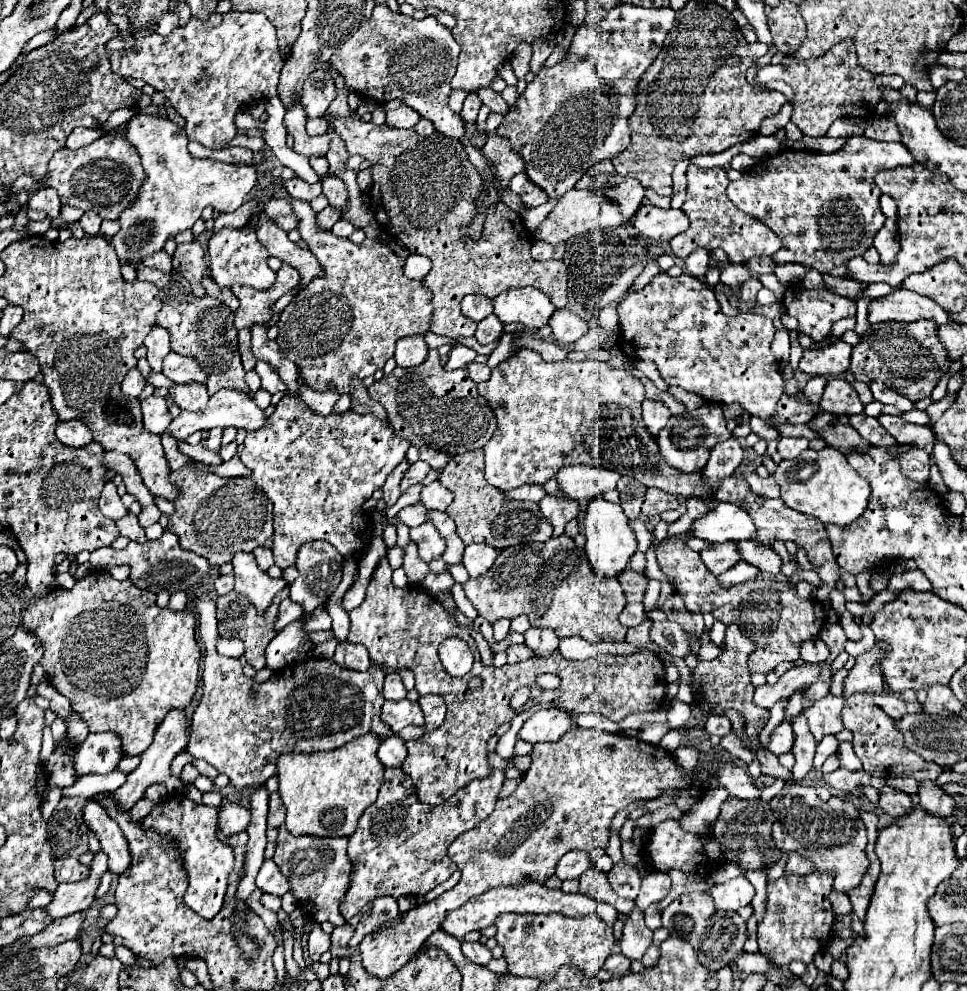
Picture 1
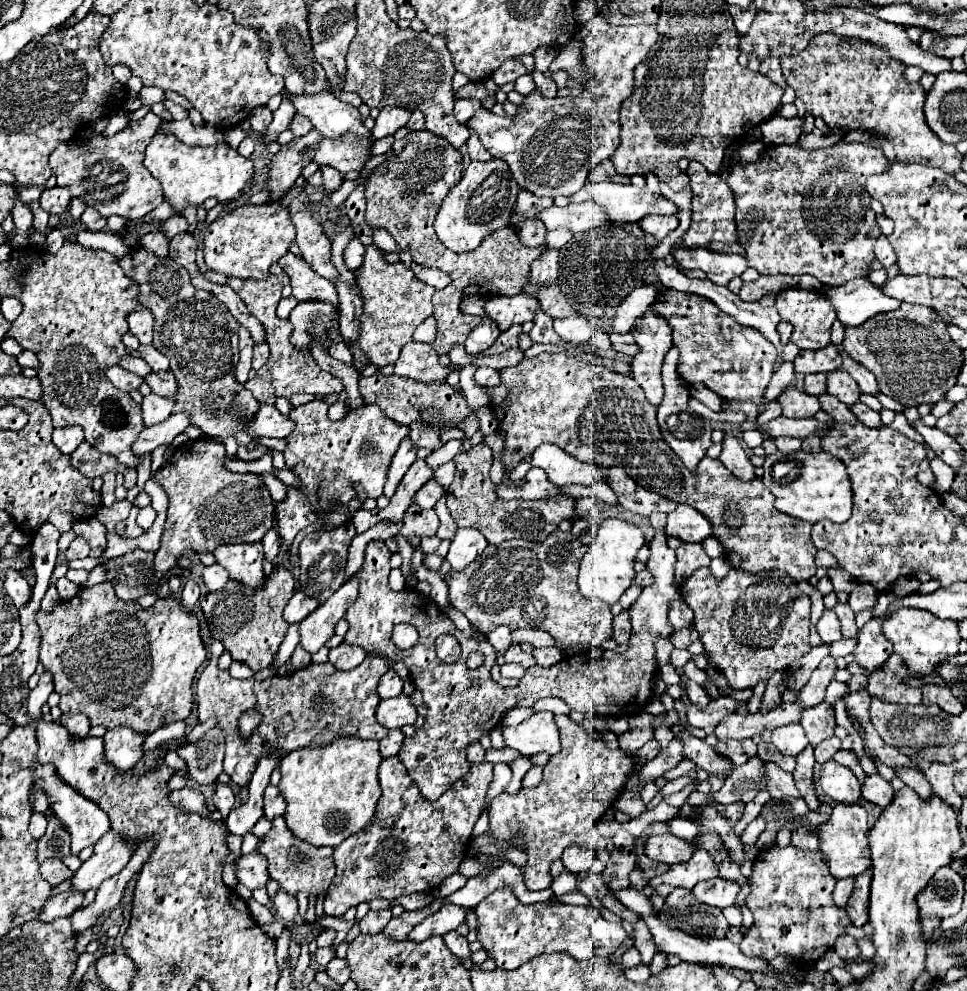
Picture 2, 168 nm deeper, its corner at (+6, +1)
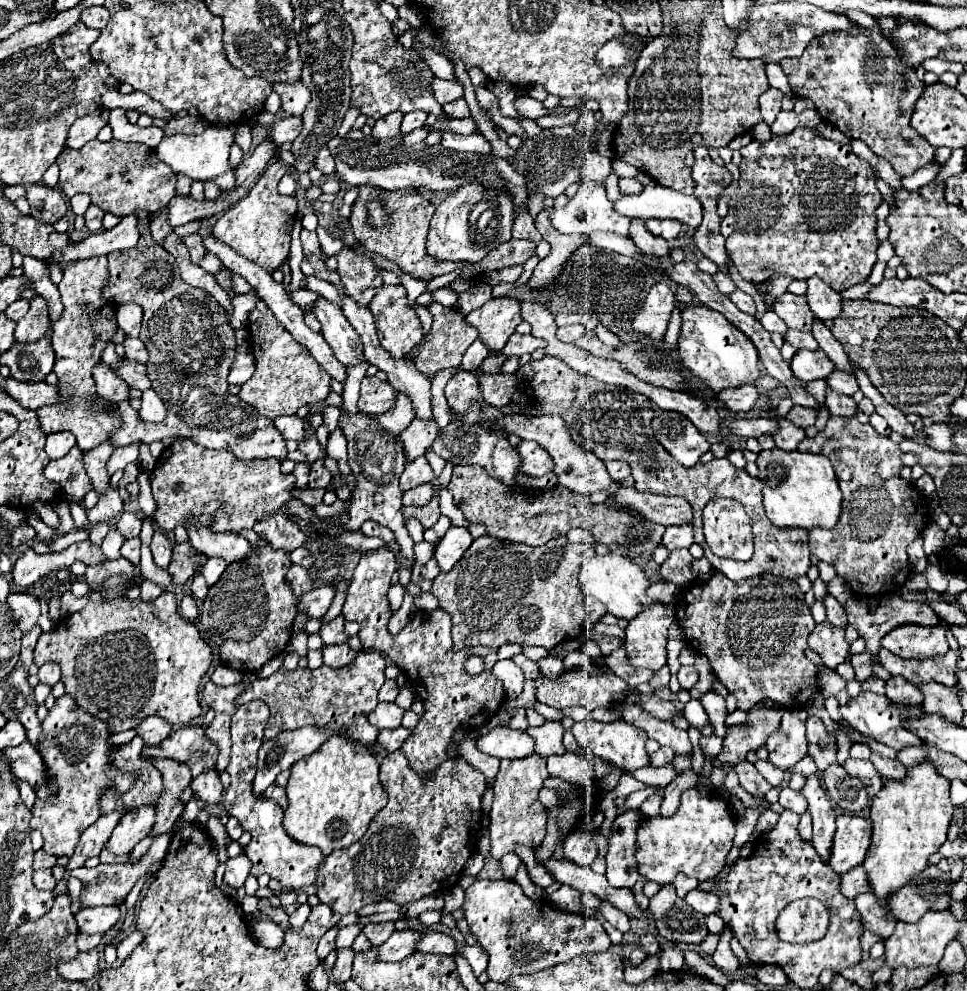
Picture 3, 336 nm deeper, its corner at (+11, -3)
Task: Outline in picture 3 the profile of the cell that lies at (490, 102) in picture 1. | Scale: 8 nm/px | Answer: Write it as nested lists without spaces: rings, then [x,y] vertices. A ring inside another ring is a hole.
[[[434,78],[434,82],[432,82],[432,94],[436,94],[436,100],[438,100],[440,104],[448,104],[448,102],[452,102],[452,100],[462,98],[464,88],[462,88],[462,84],[456,82],[456,80],[448,82],[448,80]]]

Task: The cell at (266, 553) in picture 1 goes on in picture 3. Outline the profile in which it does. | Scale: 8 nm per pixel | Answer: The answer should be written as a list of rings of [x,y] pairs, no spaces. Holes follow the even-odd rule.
[[[280,510],[280,514],[272,514],[272,518],[264,518],[264,522],[256,522],[254,530],[264,536],[276,550],[282,548],[292,552],[308,542],[296,520],[284,510]]]

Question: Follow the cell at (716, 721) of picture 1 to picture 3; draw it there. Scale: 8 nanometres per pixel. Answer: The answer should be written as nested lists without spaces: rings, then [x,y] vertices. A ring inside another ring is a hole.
[[[828,620],[818,624],[812,630],[812,634],[808,636],[808,648],[812,648],[816,654],[820,654],[822,662],[832,670],[840,662],[844,662],[850,652],[850,644],[846,642],[844,628],[832,626]]]

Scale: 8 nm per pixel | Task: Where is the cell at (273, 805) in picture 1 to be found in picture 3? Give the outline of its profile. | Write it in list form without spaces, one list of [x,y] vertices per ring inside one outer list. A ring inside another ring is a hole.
[[[278,784],[268,786],[268,790],[264,792],[264,798],[272,798],[272,800],[276,800],[278,806],[280,806],[282,810],[286,810],[288,800],[286,800],[286,788],[284,788],[284,786],[278,786]]]

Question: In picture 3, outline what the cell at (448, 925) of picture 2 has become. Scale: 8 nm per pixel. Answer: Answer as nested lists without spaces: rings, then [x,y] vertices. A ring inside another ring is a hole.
[[[404,930],[404,932],[394,932],[388,942],[378,946],[378,960],[384,962],[394,962],[394,960],[404,960],[412,952],[416,952],[416,942],[420,940],[420,932],[416,930]]]

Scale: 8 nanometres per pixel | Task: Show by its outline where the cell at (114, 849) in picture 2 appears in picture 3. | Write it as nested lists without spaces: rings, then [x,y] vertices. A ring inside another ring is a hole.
[[[142,806],[130,810],[114,828],[106,848],[112,854],[128,854],[142,838],[148,836],[148,830],[152,830],[152,822],[156,822],[154,806]]]

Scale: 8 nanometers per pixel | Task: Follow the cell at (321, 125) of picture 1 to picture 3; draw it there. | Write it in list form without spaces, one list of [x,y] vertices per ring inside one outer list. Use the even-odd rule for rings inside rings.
[[[296,116],[280,118],[274,122],[272,130],[268,132],[268,138],[272,140],[274,146],[280,146],[284,142],[294,142],[300,130],[302,130],[302,118],[296,118]]]

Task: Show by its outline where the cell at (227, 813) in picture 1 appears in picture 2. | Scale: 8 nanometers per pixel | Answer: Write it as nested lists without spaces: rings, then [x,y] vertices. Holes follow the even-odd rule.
[[[217,784],[215,794],[213,794],[213,804],[215,804],[215,808],[221,812],[221,816],[227,818],[229,812],[233,810],[233,804],[235,804],[235,794],[233,794],[233,790],[231,790],[227,784]]]

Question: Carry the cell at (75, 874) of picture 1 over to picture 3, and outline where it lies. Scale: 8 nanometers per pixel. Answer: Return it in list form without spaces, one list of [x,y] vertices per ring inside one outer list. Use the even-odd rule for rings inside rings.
[[[48,868],[36,870],[36,872],[34,872],[34,886],[40,888],[40,890],[54,890],[56,880],[54,880],[54,876],[52,876],[52,870],[48,870]]]

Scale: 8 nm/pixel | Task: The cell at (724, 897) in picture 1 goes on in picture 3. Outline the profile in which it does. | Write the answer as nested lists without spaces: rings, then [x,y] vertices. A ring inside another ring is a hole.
[[[692,890],[684,900],[686,900],[688,906],[692,906],[696,912],[708,916],[708,914],[714,914],[714,912],[716,912],[720,898],[716,898],[716,894],[712,894],[712,892]]]

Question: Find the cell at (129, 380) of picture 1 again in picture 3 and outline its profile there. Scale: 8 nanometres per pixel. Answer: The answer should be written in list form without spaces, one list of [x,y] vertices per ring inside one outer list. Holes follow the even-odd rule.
[[[104,362],[94,366],[92,378],[94,378],[94,384],[96,384],[98,398],[110,400],[110,402],[128,400],[128,384],[124,380],[120,380]]]

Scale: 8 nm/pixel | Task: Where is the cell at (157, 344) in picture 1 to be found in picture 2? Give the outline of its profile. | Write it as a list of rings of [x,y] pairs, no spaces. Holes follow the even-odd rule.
[[[141,310],[141,312],[129,314],[127,322],[129,322],[129,332],[133,336],[137,336],[143,346],[149,346],[153,342],[155,320],[153,320],[153,314],[149,310]]]

